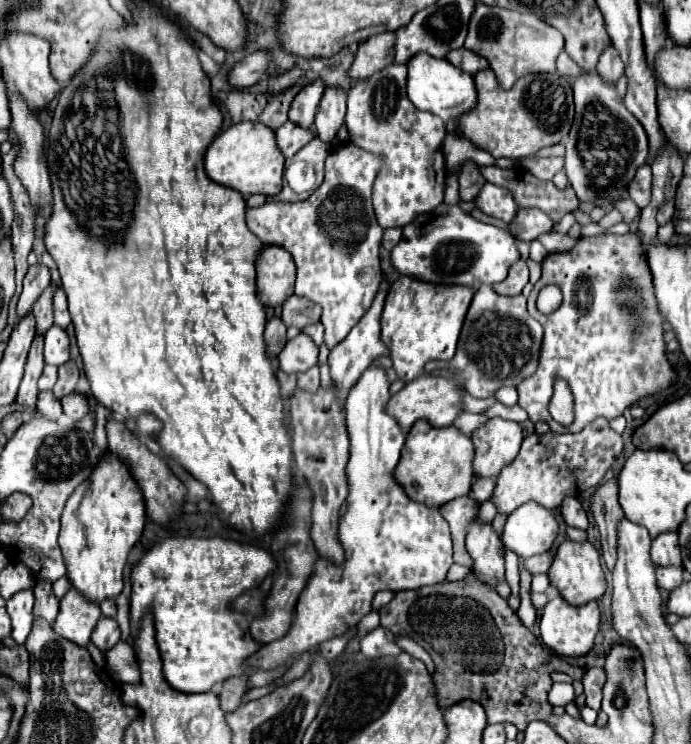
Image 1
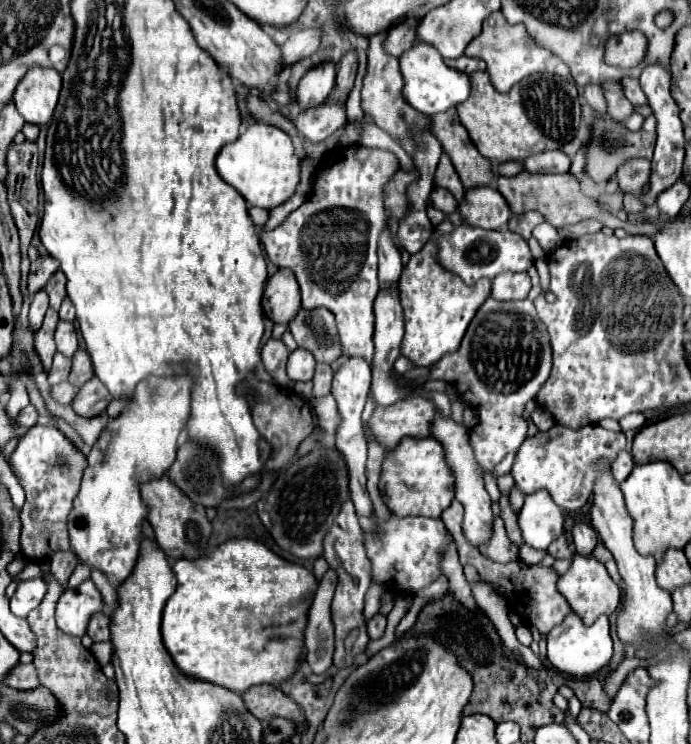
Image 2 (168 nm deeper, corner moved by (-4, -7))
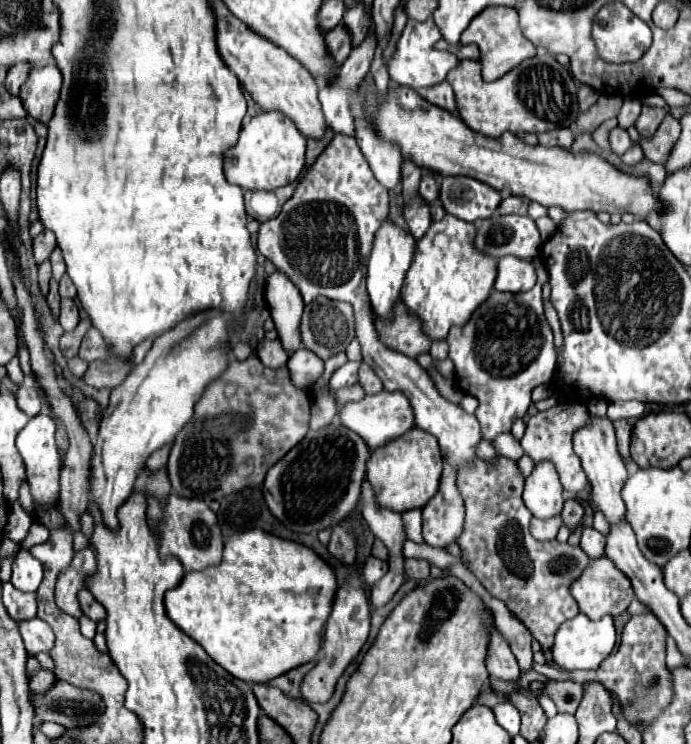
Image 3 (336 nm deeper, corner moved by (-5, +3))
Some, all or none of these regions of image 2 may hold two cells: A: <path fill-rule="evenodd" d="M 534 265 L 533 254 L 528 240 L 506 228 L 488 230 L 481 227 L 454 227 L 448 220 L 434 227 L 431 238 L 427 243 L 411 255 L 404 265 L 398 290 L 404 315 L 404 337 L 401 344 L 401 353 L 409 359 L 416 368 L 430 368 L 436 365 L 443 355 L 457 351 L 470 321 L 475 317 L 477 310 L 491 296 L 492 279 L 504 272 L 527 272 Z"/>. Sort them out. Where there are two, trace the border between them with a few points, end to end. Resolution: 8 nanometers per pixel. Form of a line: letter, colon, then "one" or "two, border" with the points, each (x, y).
A: two, border (455, 227), (435, 241), (437, 260), (467, 284), (471, 285), (482, 277), (491, 280)

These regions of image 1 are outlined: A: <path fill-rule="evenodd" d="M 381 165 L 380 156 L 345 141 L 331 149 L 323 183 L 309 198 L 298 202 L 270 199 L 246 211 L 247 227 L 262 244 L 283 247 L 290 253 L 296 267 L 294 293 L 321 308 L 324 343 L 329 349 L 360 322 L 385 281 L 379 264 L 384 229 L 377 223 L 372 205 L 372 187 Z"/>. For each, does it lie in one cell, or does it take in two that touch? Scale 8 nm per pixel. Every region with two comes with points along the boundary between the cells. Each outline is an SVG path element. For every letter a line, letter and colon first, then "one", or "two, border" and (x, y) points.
A: one

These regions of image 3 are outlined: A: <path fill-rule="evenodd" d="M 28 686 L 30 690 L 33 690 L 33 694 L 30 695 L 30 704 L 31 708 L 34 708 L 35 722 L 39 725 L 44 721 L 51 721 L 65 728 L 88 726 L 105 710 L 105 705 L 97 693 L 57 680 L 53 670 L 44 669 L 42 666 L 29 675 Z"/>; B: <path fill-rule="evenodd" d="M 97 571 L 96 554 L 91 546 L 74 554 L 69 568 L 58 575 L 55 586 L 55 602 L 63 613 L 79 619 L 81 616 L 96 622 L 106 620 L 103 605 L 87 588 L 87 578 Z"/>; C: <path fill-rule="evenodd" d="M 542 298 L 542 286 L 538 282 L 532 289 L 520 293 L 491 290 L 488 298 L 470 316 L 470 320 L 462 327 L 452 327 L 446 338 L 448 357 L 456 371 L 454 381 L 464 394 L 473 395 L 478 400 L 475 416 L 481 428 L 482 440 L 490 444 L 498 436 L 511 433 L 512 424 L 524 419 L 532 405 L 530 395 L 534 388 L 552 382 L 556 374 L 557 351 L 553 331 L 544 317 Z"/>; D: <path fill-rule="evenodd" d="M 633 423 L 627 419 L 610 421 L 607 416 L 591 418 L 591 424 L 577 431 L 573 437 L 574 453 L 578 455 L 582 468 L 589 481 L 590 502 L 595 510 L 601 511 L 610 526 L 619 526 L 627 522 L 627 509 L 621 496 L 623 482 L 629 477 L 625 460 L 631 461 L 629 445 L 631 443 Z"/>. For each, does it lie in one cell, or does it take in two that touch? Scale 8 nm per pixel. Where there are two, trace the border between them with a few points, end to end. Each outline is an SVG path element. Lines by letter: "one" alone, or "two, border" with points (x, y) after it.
A: two, border (57, 680), (45, 692), (33, 692)
B: two, border (86, 588), (77, 595), (83, 615)
C: one
D: two, border (613, 422), (617, 452), (624, 460)

